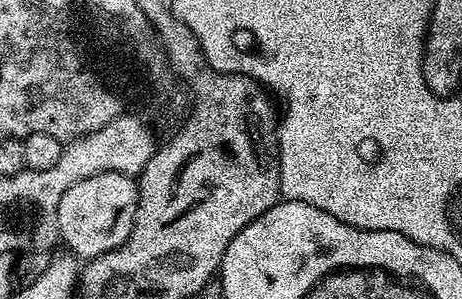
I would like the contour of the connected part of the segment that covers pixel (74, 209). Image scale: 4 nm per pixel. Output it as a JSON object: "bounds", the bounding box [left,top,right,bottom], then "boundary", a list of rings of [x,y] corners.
{"bounds":[58,170,138,260],"boundary":[[[109,170],[80,180],[60,196],[58,236],[69,253],[82,260],[123,246],[134,227],[138,211],[138,184],[131,175]]]}

